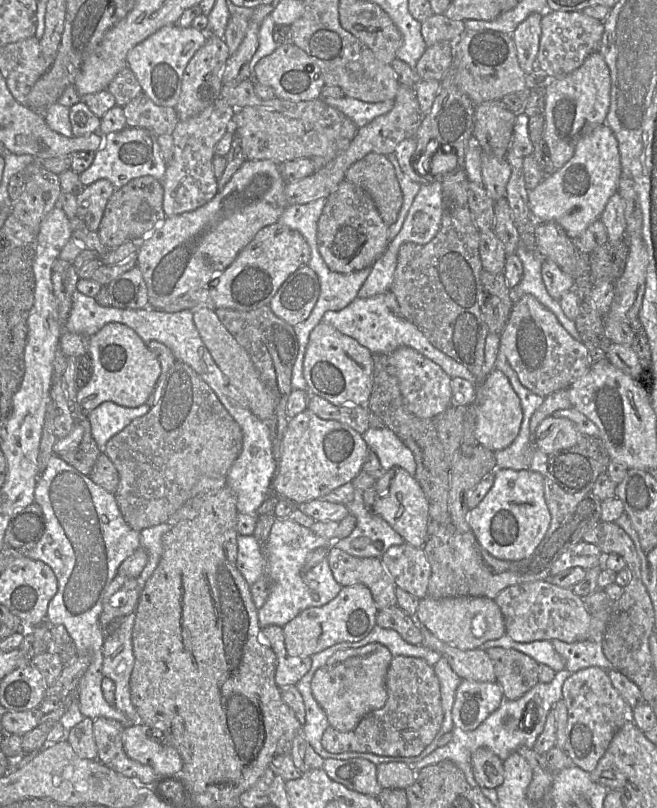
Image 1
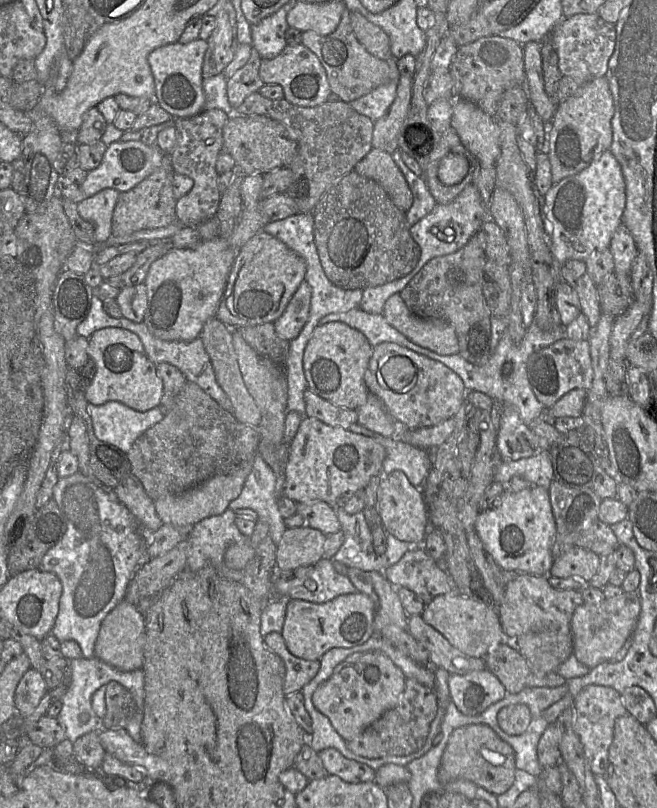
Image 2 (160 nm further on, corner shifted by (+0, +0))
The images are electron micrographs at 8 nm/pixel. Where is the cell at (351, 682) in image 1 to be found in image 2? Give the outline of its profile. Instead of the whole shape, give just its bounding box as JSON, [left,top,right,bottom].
[312,651,405,742]

